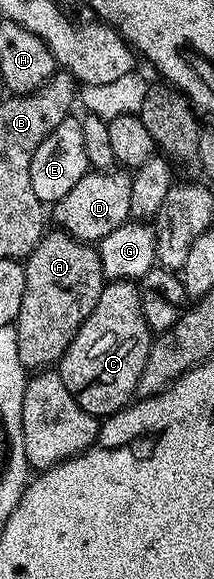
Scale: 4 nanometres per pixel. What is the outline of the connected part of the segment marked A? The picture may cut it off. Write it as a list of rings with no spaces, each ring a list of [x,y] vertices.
[[[53,232],[43,235],[38,246],[24,261],[24,303],[20,303],[16,328],[20,363],[28,371],[42,371],[57,366],[84,319],[92,315],[92,307],[96,307],[96,299],[100,299],[104,284],[102,264],[98,255],[88,251],[88,243],[80,247],[80,241],[72,243],[69,233]]]

